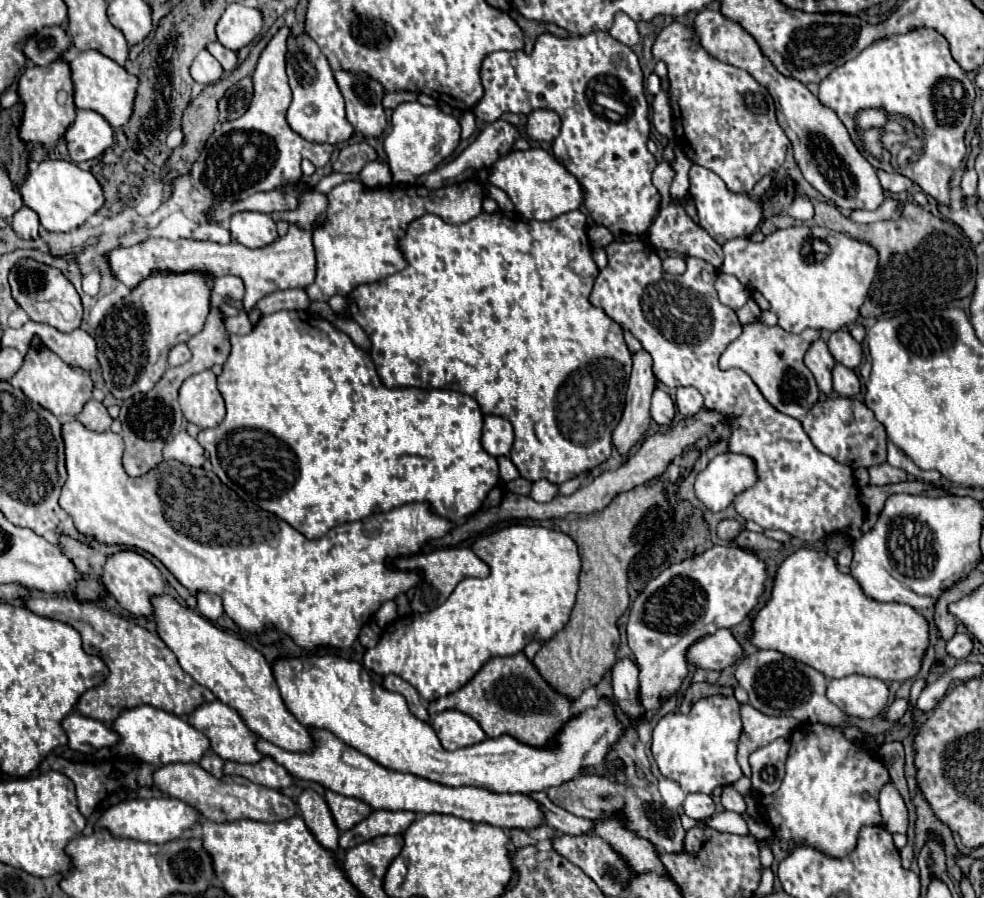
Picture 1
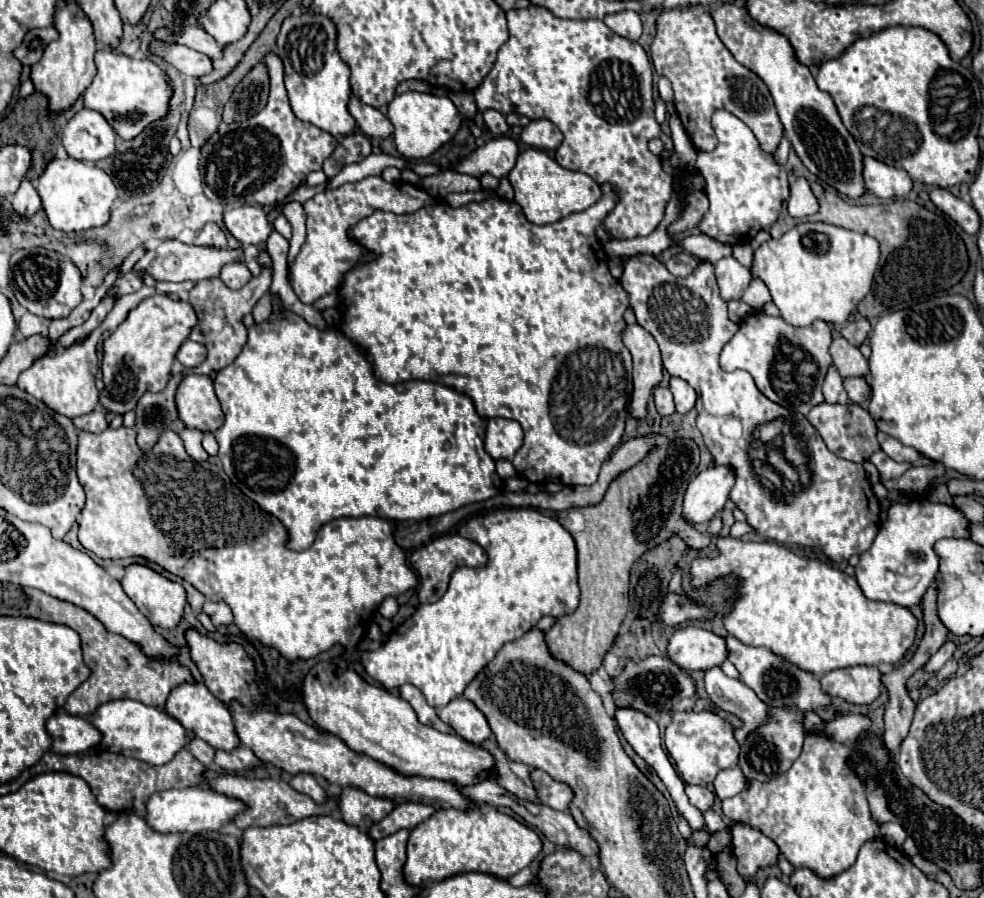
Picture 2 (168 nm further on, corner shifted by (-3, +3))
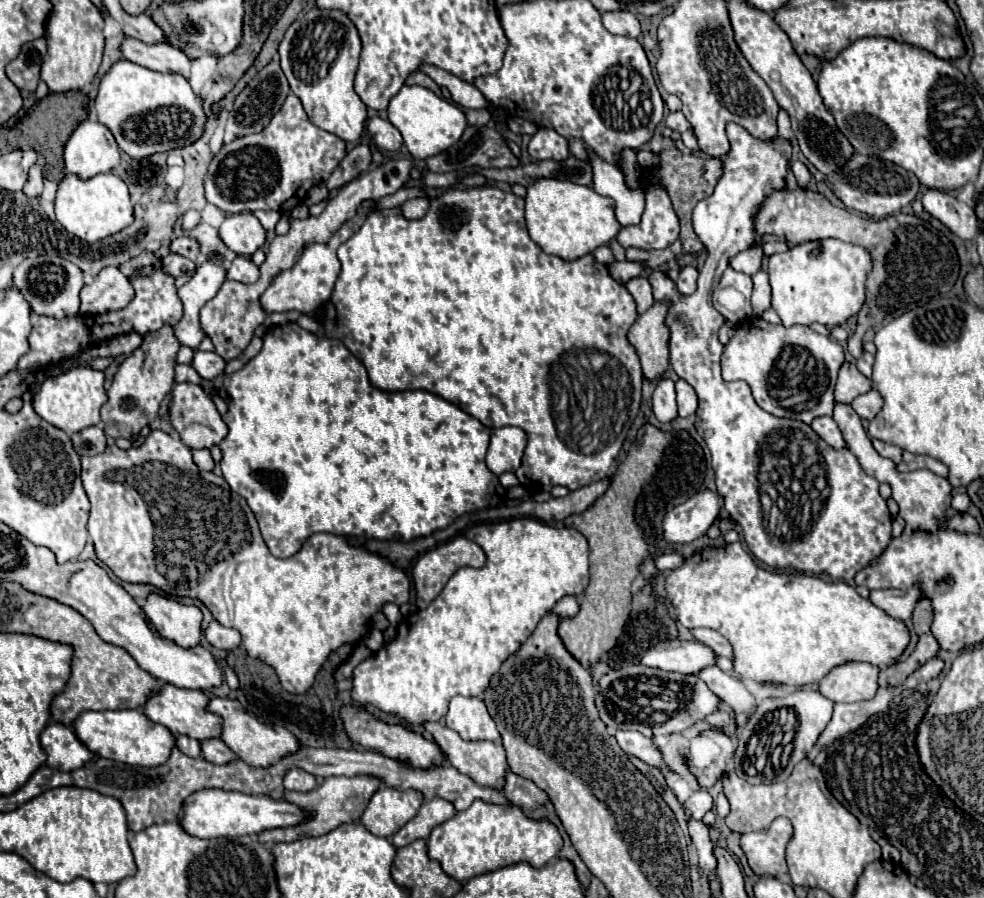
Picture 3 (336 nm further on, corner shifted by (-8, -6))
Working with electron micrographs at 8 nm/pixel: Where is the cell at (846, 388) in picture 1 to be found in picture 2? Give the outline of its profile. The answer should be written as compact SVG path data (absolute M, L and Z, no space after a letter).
M847 377L847 379L843 379L843 387L849 395L849 401L853 401L853 403L861 405L865 399L869 399L871 389L863 377Z

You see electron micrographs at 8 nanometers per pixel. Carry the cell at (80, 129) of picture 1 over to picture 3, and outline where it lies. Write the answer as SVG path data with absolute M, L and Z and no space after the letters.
M84 120L66 142L64 162L66 172L88 180L116 168L120 164L120 148L104 124Z

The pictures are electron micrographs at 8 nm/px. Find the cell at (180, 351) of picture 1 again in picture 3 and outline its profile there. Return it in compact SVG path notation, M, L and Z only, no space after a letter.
M198 350L198 352L194 354L192 368L194 368L202 378L214 380L214 378L218 378L218 376L224 374L226 362L224 362L216 352L202 352L202 350Z

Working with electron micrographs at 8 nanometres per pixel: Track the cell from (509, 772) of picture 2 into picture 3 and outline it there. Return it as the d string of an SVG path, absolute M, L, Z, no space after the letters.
M430 722L424 726L434 740L438 742L438 746L446 752L448 762L462 774L470 776L476 784L480 786L488 786L488 788L500 788L500 780L504 780L504 772L506 772L506 760L504 760L504 746L494 744L494 742L482 742L482 740L462 740L458 732L440 726L438 722Z

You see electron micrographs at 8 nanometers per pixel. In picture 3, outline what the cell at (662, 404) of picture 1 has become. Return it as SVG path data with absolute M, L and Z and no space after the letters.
M660 378L658 380L656 390L652 394L652 404L654 404L654 414L660 422L670 422L678 416L674 382L670 378Z

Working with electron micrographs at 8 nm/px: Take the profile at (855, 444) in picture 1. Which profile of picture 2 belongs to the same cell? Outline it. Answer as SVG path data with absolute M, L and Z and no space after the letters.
M819 403L809 411L807 419L819 431L819 435L823 437L829 451L843 459L849 459L853 463L865 463L865 461L869 461L869 457L873 453L881 451L879 441L877 441L877 423L871 417L871 413L865 411L857 403L845 403L845 405Z

